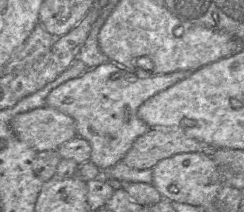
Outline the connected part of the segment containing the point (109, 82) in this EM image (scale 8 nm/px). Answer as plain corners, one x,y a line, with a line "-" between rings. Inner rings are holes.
107,61
88,69
79,77
56,87
46,97
46,106
56,108
75,120
77,136
86,139
91,145
90,161
102,171
122,161
134,141
150,129
137,115
140,105
196,71
180,70
147,78
137,77
131,83
128,77
121,77
120,71
125,69
119,69
119,65
116,65

